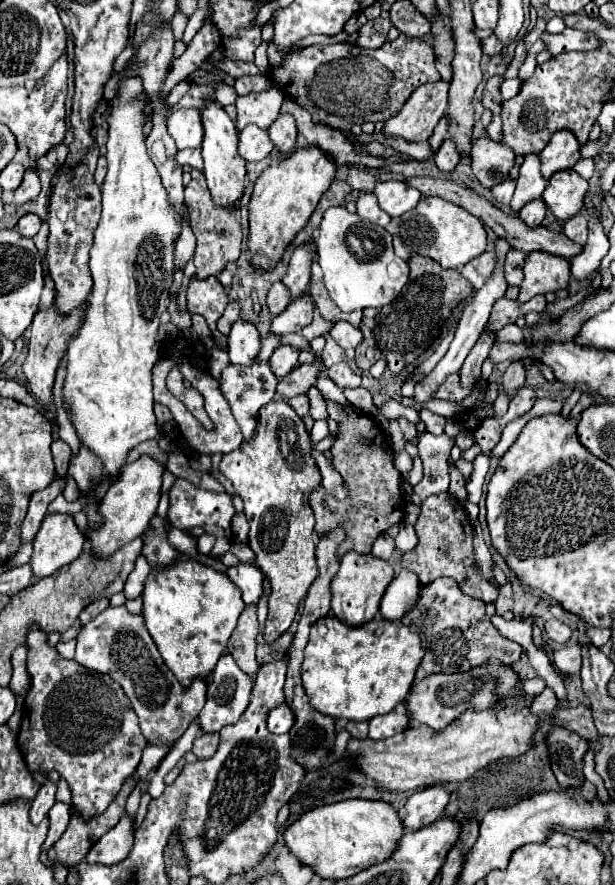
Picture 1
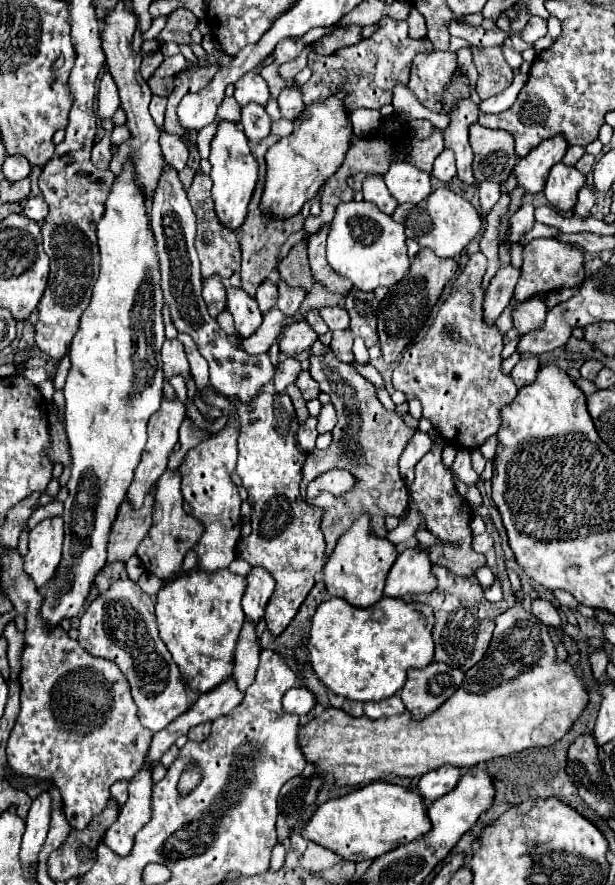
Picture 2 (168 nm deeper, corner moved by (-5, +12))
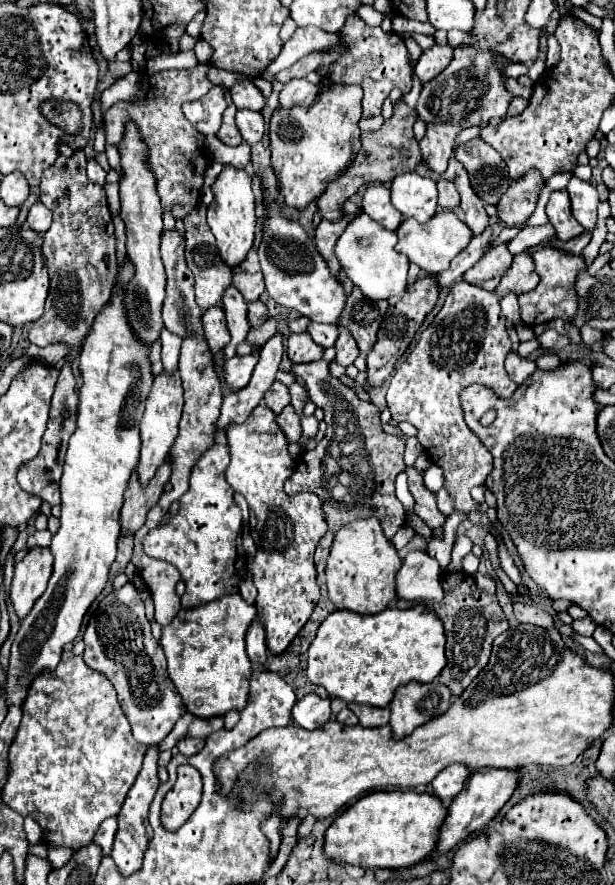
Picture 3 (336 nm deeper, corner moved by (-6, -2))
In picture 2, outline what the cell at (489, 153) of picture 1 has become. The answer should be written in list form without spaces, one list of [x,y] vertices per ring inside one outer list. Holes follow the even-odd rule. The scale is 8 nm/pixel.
[[[481,124],[469,126],[469,144],[473,148],[473,174],[477,182],[505,182],[517,164],[513,138],[507,132],[489,130]]]

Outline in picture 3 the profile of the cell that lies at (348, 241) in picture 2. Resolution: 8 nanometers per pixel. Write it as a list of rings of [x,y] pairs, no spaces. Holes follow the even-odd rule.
[[[362,212],[346,226],[342,236],[338,238],[334,254],[340,266],[344,268],[346,276],[352,280],[354,286],[362,290],[362,294],[366,294],[366,298],[384,300],[392,296],[402,296],[408,284],[410,262],[404,254],[398,254],[394,246],[396,246],[396,234],[386,230],[378,222],[372,222],[372,218]]]

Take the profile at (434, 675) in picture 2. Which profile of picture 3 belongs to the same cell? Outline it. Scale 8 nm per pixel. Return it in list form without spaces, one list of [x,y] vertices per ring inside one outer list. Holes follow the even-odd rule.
[[[410,682],[396,690],[394,700],[390,702],[390,726],[394,738],[404,738],[412,734],[414,728],[424,722],[444,714],[452,704],[452,694],[448,686],[440,682]]]

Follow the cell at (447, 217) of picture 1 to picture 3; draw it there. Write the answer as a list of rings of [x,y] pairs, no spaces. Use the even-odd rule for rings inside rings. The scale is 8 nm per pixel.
[[[442,210],[438,214],[434,214],[426,224],[422,222],[416,222],[416,220],[404,220],[398,230],[398,244],[396,244],[396,250],[406,254],[410,258],[410,262],[418,264],[424,272],[428,274],[438,274],[442,270],[446,270],[452,262],[452,258],[462,252],[466,248],[466,244],[470,244],[472,240],[472,232],[468,230],[468,226],[450,210]]]

